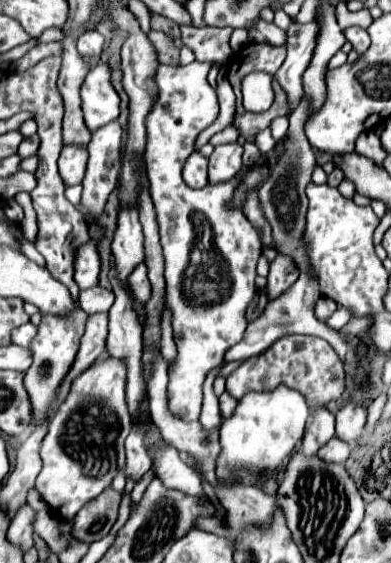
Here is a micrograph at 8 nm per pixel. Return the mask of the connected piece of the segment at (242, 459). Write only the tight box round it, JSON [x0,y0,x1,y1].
[216,387,308,487]

